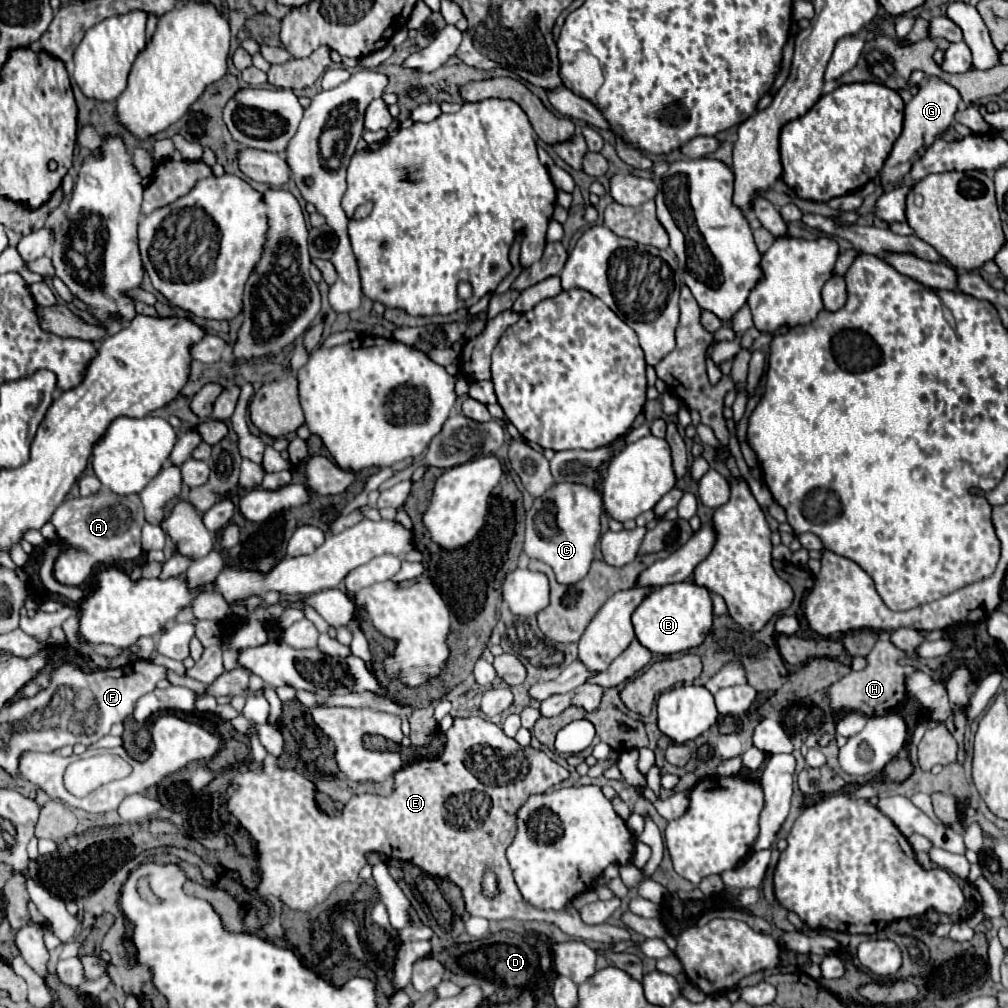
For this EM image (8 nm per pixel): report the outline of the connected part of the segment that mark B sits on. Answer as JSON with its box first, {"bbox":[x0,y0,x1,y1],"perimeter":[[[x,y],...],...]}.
{"bbox":[633,582,713,656],"perimeter":[[[677,582],[667,584],[651,592],[641,606],[633,612],[633,628],[637,640],[653,654],[671,656],[679,652],[687,652],[691,648],[701,646],[707,632],[711,630],[713,610],[709,590],[695,586],[693,582]]]}

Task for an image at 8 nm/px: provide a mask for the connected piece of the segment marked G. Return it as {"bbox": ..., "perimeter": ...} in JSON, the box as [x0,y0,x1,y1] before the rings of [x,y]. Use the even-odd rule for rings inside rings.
{"bbox":[881,76,961,182],"perimeter":[[[927,76],[927,80],[923,84],[919,84],[919,90],[913,96],[913,100],[905,106],[903,132],[897,138],[897,142],[895,142],[895,146],[893,146],[885,166],[881,170],[881,180],[883,182],[897,182],[903,174],[907,174],[911,164],[917,158],[921,158],[921,154],[925,154],[925,150],[929,148],[929,142],[933,142],[933,138],[937,134],[941,134],[943,130],[947,130],[951,126],[959,104],[961,104],[961,94],[957,88],[943,82],[941,78]]]}

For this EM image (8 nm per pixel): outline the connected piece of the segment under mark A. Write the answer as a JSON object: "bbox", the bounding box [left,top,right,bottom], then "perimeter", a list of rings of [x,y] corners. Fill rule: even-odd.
{"bbox":[51,488,145,586],"perimeter":[[[101,488],[97,494],[93,494],[89,498],[65,500],[51,518],[51,524],[57,530],[57,540],[63,544],[63,550],[59,552],[59,556],[55,560],[55,578],[67,586],[83,586],[85,578],[89,578],[89,574],[93,574],[97,564],[113,564],[119,560],[139,558],[143,554],[143,548],[141,548],[143,522],[145,522],[143,506],[141,506],[141,500],[137,494],[119,496],[119,494],[111,492],[109,488]]]}

